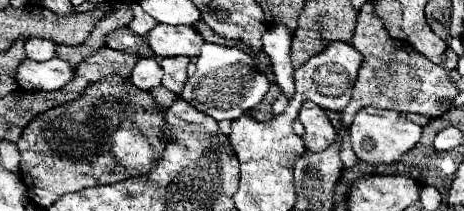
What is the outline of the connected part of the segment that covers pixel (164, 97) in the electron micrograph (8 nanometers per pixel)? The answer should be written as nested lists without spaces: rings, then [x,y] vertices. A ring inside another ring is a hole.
[[[163,85],[155,87],[149,95],[157,99],[157,109],[167,109],[171,107],[171,103],[175,103],[175,99],[179,99],[179,95],[175,95],[173,91],[167,91]]]

